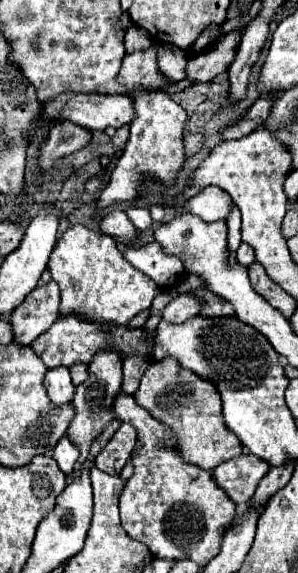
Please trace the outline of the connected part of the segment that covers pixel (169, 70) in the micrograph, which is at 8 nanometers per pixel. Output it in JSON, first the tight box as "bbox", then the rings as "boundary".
{"bbox":[158,46,188,82],"boundary":[[[160,46],[158,48],[158,66],[160,66],[160,72],[174,80],[174,82],[180,82],[186,78],[186,64],[188,64],[188,58],[186,58],[186,52],[180,50],[178,46]]]}

